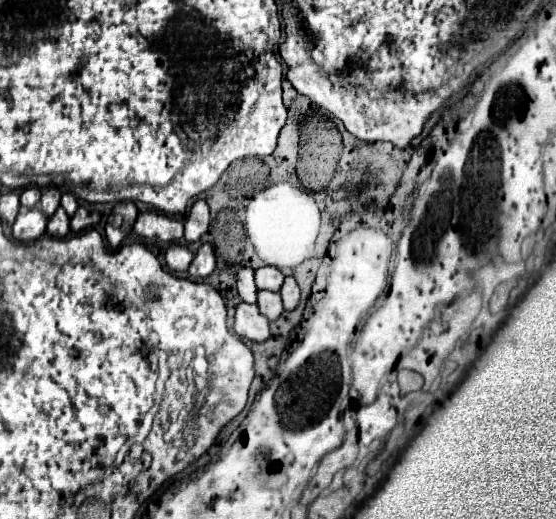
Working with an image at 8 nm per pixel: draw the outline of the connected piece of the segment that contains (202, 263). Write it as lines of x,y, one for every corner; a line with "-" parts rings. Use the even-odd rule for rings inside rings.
203,244
199,252
195,254
191,266
189,266
189,276
193,278
207,278
215,270
215,254
211,244

